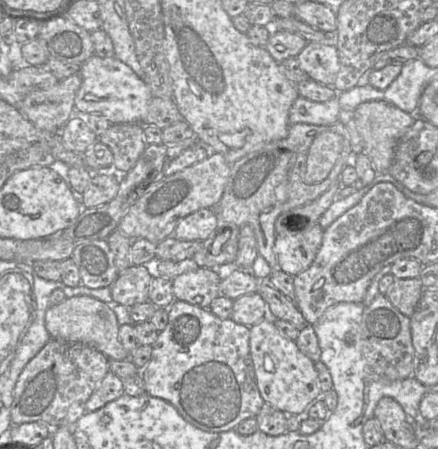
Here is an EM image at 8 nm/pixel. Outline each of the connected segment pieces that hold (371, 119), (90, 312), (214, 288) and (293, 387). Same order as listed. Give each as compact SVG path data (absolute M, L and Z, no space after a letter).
M385 101L363 102L354 110L355 124L363 141L363 152L371 159L377 174L389 172L397 144L412 127L416 116Z
M91 296L66 298L60 304L49 306L45 314L45 327L52 339L75 344L86 344L108 359L124 360L129 355L119 340L119 323L109 304Z
M199 267L184 272L171 281L175 300L208 309L211 302L220 295L222 280L218 270Z
M267 317L250 327L250 356L255 381L266 403L284 413L304 416L308 407L321 397L315 362L299 350L295 341L278 331L274 320Z

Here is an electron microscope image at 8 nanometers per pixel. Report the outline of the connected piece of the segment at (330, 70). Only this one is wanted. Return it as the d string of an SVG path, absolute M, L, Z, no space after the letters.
M307 42L296 58L311 80L333 86L340 69L338 51L334 43Z

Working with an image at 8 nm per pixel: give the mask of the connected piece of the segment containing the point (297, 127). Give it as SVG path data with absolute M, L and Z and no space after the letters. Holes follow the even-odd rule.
M337 121L331 125L313 125L296 123L289 126L286 138L265 144L250 152L230 166L230 175L224 193L218 205L213 208L219 220L218 227L244 225L252 227L258 247L258 253L270 265L278 269L275 254L275 222L278 216L291 209L314 201L330 186L340 179L340 175L352 154L350 136L345 126ZM336 133L342 138L343 148L331 172L320 183L306 184L303 181L309 148L316 134Z

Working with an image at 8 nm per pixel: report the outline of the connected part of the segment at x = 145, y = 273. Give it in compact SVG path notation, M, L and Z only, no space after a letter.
M133 265L121 271L110 287L112 300L130 307L149 301L152 275L144 265Z

